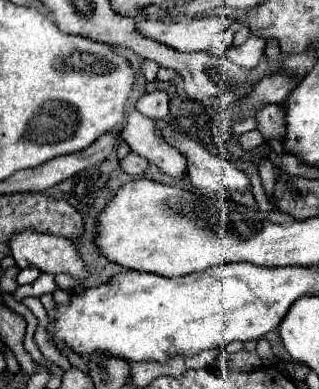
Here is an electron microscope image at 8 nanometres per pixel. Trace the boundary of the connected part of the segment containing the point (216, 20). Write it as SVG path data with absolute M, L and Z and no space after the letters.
M202 17L202 19L182 19L178 23L166 23L166 21L152 21L144 19L138 21L138 33L146 35L148 39L154 39L162 45L168 45L176 51L206 51L208 39L214 33L220 33L222 29L230 27L234 19L226 17Z

